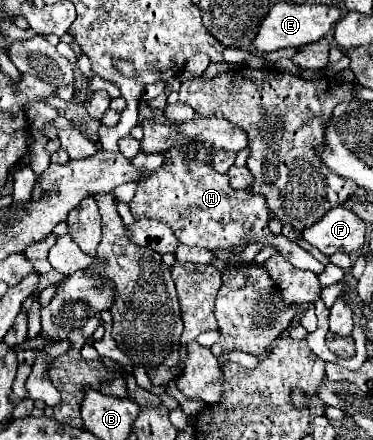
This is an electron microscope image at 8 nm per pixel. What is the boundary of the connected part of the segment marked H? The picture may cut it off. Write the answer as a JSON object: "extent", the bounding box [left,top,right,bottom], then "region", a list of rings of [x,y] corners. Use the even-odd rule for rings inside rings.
{"extent":[130,141,324,273],"region":[[[182,141],[182,145],[176,145],[172,149],[168,149],[164,153],[164,165],[154,171],[150,177],[144,177],[138,181],[136,187],[136,195],[130,201],[130,211],[134,215],[134,219],[154,219],[160,221],[164,225],[168,225],[180,239],[180,243],[190,245],[190,247],[202,247],[202,249],[230,249],[236,245],[246,245],[250,241],[262,241],[264,245],[276,245],[278,251],[298,269],[308,269],[312,273],[322,273],[324,265],[320,261],[316,261],[308,251],[304,251],[300,245],[292,243],[288,237],[284,235],[272,235],[268,229],[268,205],[266,199],[260,193],[252,193],[250,189],[232,189],[230,187],[230,177],[218,173],[212,163],[210,163],[210,153],[212,149],[206,145],[202,147],[202,143],[194,145],[190,141]]]}

